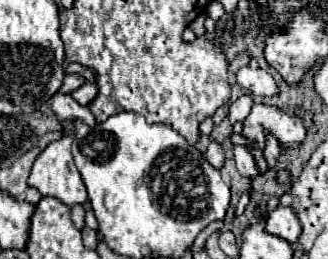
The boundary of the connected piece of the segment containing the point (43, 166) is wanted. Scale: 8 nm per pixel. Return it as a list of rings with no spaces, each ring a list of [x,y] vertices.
[[[63,136],[55,142],[51,142],[37,158],[29,176],[29,186],[37,188],[43,196],[53,196],[57,200],[61,200],[67,206],[75,206],[75,204],[83,204],[87,200],[87,190],[85,184],[81,180],[79,170],[73,164],[73,156],[71,156],[71,136]]]

